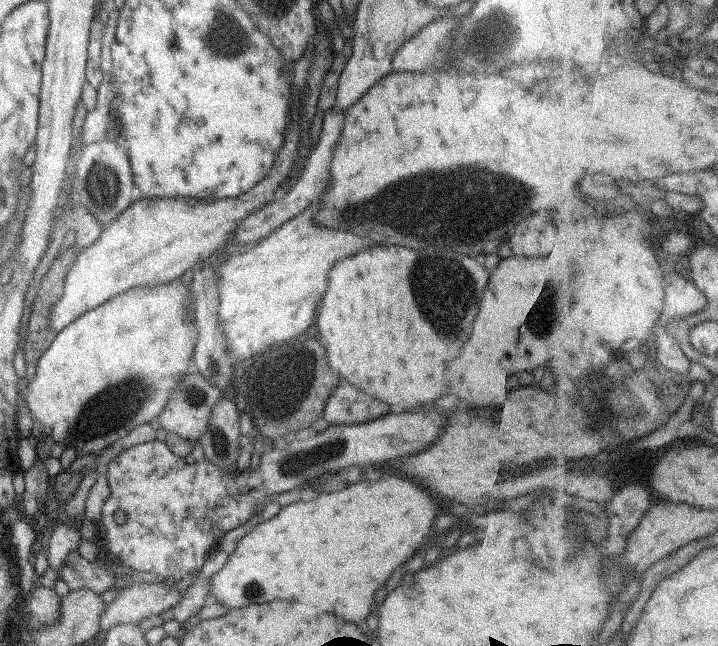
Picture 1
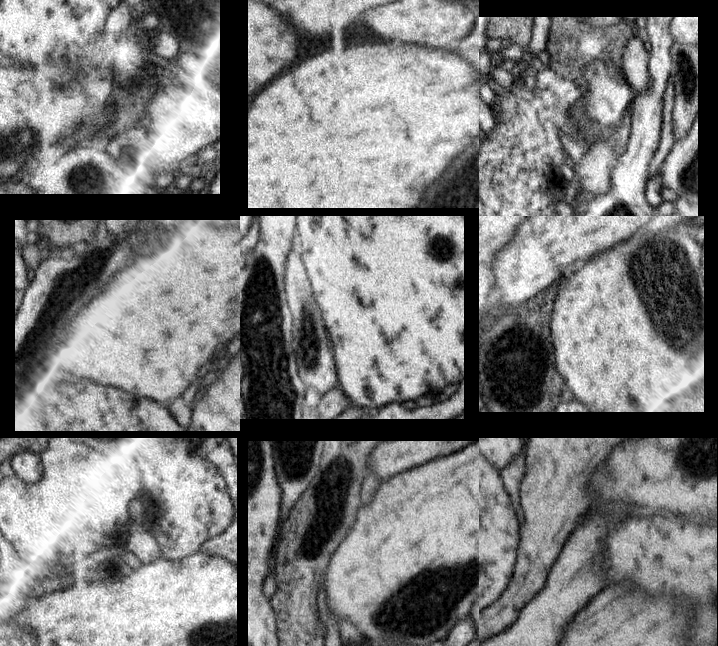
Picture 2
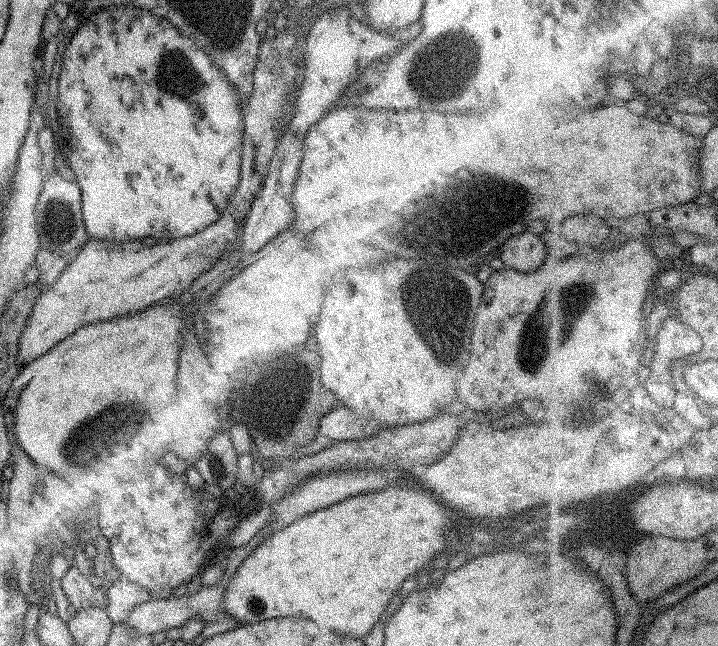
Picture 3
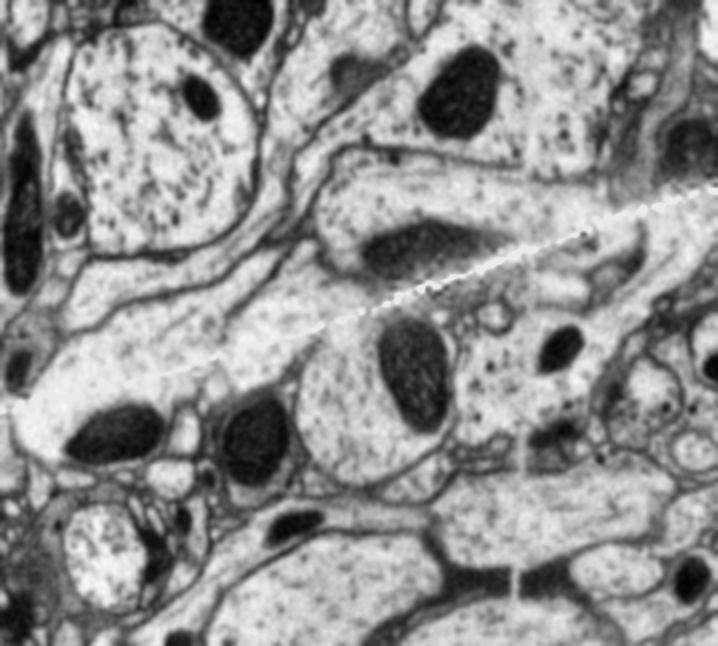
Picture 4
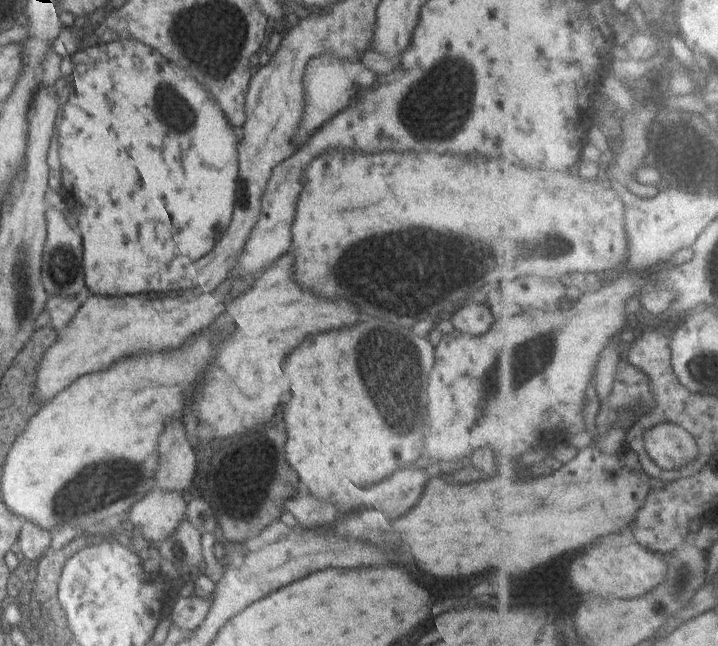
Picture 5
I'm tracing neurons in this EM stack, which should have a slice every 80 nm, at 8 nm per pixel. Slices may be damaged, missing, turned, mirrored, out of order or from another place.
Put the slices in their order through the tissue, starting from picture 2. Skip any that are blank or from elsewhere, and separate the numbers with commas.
2, 4, 5, 3, 1

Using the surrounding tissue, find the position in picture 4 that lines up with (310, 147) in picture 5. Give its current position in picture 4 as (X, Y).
(329, 136)

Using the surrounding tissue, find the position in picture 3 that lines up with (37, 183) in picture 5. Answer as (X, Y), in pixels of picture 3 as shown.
(34, 132)

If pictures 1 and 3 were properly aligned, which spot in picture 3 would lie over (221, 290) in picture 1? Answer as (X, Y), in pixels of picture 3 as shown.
(198, 319)

